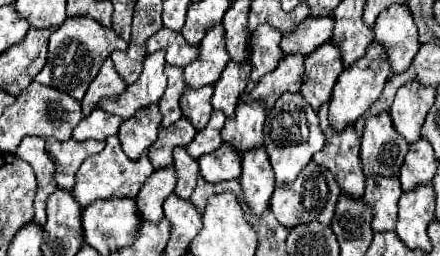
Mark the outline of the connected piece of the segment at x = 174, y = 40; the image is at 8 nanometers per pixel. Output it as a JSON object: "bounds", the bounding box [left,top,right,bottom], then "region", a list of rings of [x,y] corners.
{"bounds":[147,28,199,68],"region":[[[161,28],[157,34],[153,34],[147,40],[147,52],[155,50],[165,50],[165,60],[167,64],[185,68],[185,64],[191,64],[199,56],[199,48],[191,46],[185,42],[181,32],[173,32],[167,28]]]}

